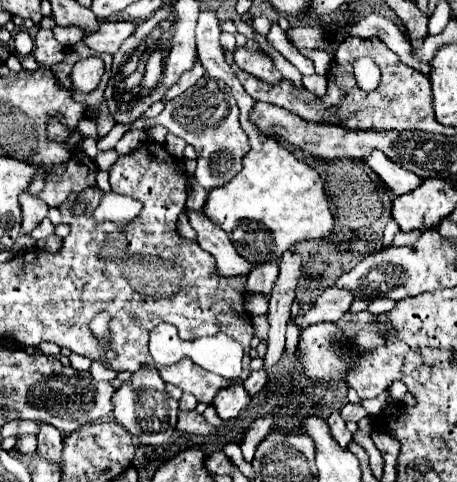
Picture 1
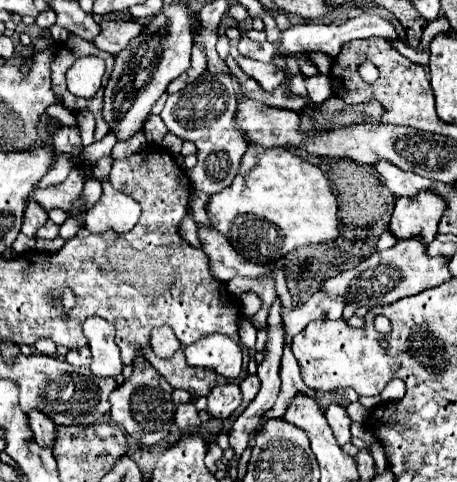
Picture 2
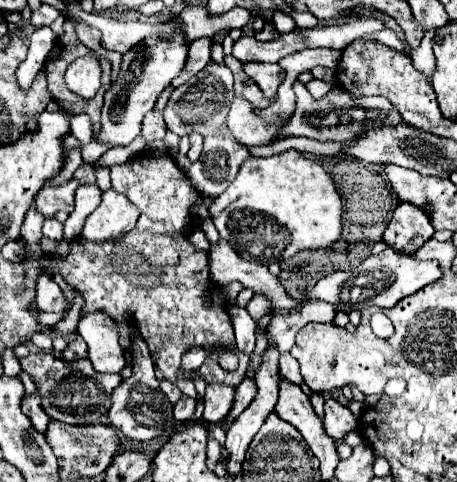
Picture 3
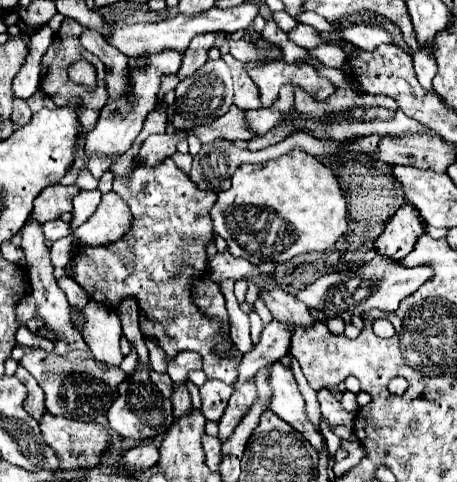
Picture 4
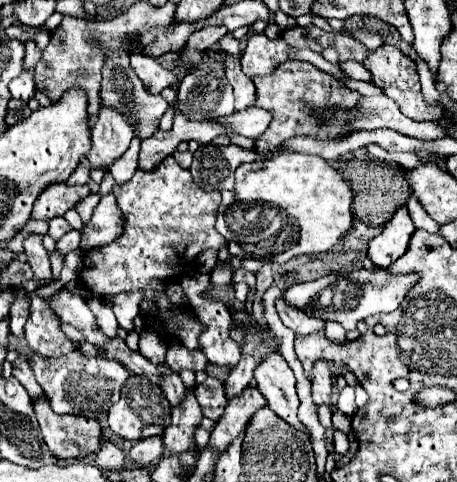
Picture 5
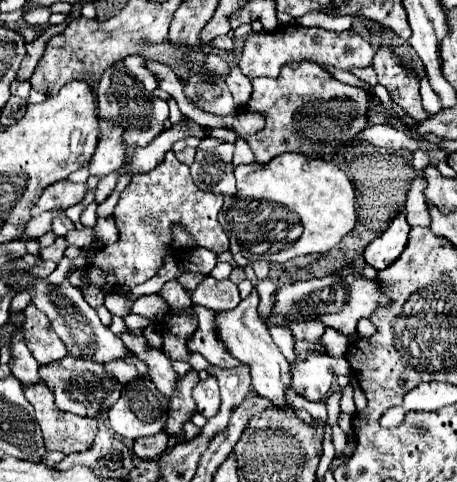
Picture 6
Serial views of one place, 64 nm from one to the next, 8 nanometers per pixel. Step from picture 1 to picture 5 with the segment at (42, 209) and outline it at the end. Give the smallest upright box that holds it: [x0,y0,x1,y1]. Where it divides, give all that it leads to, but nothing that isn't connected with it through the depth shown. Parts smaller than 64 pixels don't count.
[24,234,80,356]

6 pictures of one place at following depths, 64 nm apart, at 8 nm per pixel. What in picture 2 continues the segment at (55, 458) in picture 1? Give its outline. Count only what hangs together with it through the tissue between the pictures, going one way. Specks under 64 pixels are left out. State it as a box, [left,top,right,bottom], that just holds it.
[28,412,56,448]

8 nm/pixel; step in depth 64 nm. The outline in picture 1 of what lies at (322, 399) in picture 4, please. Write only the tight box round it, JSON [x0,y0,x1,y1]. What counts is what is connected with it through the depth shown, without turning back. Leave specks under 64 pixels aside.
[326,410,352,448]

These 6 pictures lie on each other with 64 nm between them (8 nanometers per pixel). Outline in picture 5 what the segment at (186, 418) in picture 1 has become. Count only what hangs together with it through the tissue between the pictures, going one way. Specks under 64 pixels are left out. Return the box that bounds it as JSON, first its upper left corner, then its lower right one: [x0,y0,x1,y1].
[158,364,186,406]

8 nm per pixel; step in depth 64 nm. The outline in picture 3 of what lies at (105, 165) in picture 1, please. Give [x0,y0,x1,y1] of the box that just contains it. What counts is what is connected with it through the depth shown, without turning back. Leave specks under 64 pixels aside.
[95,168,111,192]

